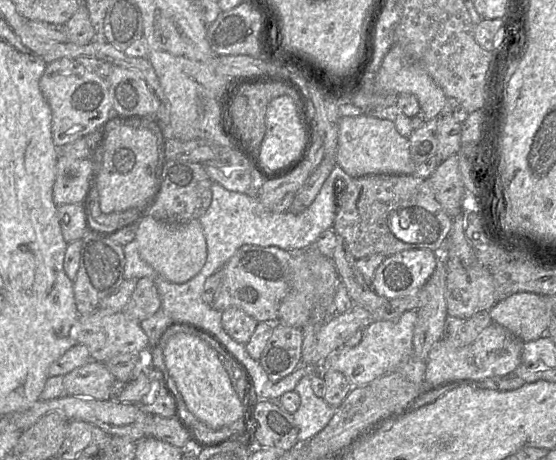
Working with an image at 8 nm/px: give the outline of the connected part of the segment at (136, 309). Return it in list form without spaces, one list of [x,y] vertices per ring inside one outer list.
[[[143,277],[137,280],[135,289],[122,310],[132,320],[141,322],[161,309],[161,300],[154,282]]]

